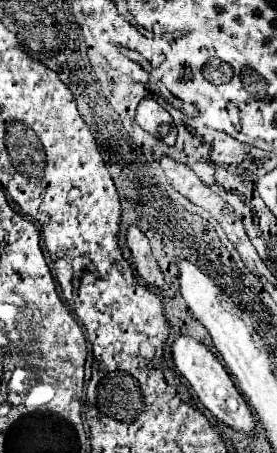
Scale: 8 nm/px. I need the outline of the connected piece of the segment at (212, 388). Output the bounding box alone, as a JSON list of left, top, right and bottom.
[170,335,254,431]

